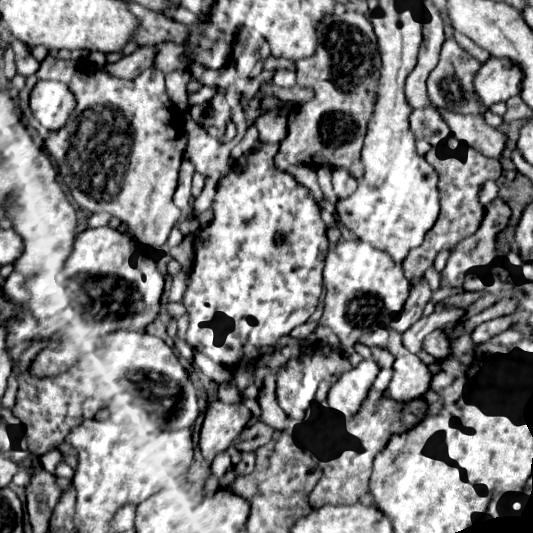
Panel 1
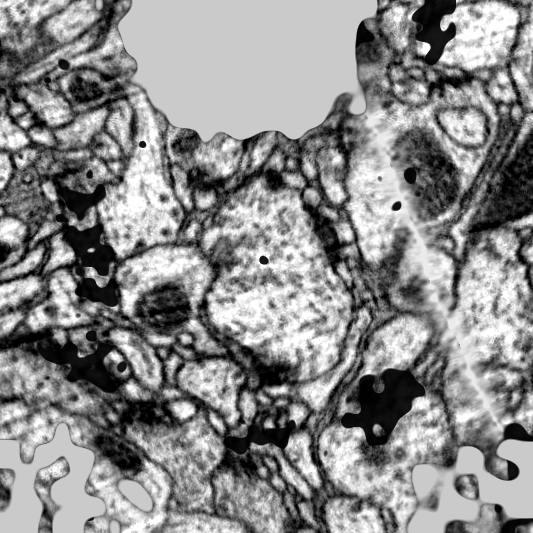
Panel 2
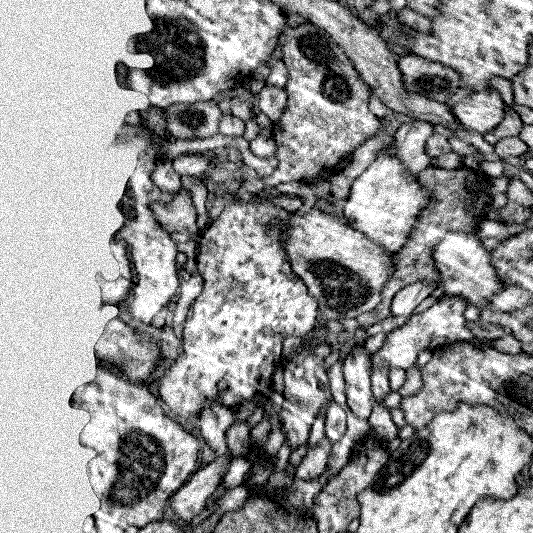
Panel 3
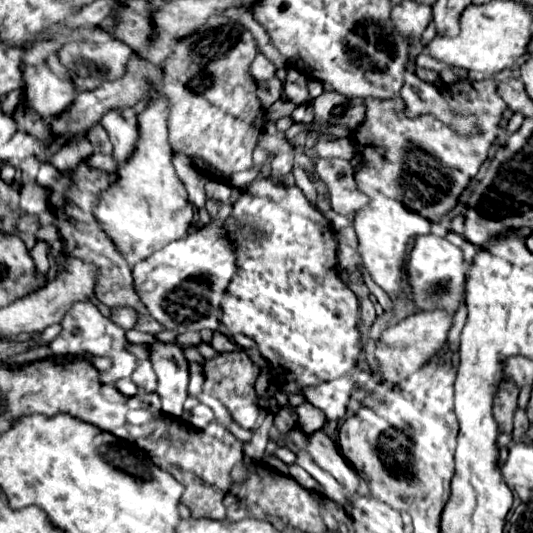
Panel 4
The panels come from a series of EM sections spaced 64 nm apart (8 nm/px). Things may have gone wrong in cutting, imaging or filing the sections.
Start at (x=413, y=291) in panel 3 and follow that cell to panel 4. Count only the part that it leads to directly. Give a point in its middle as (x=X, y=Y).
(x=124, y=317)

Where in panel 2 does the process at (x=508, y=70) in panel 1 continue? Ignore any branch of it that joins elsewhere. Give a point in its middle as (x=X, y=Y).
(x=50, y=108)

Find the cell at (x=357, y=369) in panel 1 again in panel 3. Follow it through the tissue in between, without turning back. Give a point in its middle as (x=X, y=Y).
(x=335, y=424)

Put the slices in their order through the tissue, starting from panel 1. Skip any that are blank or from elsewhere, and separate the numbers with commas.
1, 2, 4, 3

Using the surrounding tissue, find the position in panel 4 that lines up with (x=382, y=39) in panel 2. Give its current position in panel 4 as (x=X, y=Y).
(x=388, y=39)

